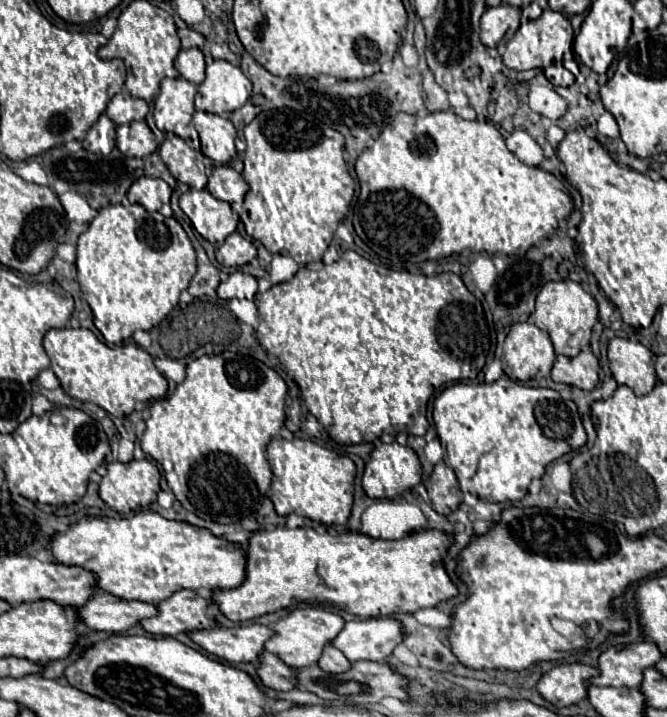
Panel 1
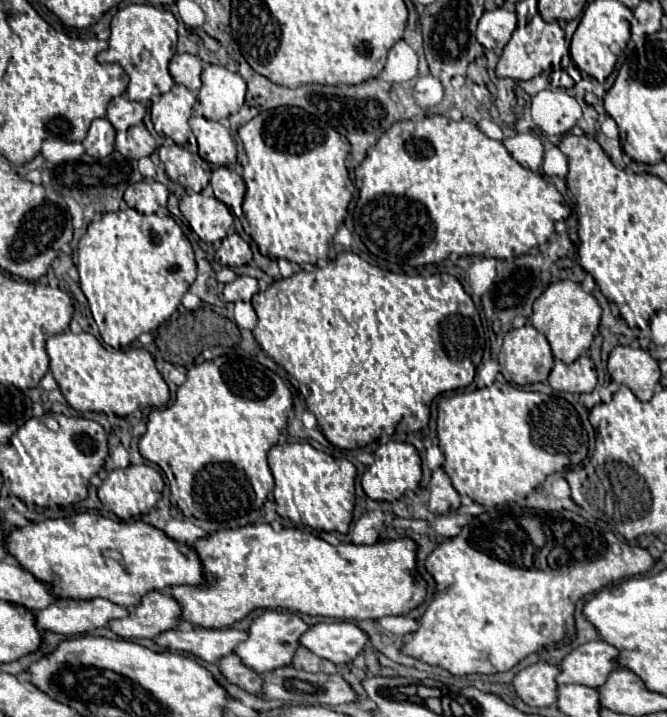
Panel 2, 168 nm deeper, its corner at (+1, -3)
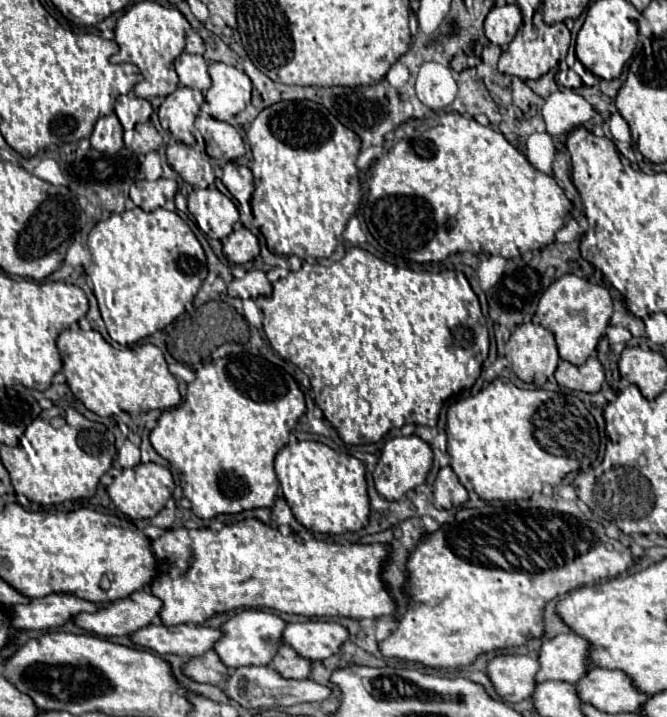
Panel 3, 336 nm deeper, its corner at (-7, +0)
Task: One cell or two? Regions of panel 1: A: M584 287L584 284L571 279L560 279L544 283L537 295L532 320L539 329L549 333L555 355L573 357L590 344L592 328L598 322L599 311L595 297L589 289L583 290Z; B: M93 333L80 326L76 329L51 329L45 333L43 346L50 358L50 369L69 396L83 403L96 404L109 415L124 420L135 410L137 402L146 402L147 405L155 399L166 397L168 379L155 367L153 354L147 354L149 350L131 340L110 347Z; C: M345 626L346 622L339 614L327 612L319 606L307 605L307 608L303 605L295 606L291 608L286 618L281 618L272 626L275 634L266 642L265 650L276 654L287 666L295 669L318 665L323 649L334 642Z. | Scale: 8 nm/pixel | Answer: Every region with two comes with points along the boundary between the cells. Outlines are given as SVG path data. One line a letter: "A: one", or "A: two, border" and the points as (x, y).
A: one
B: one
C: one

